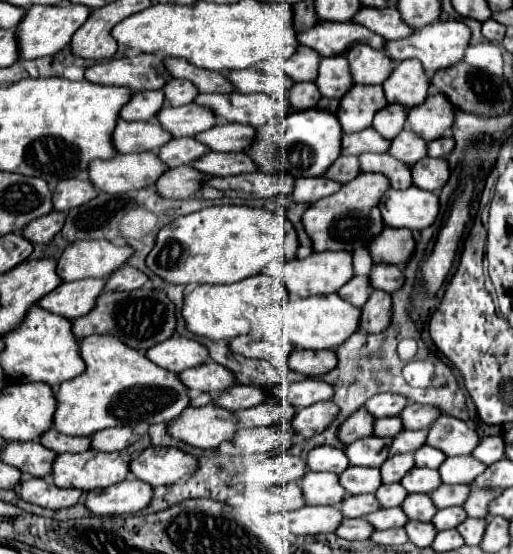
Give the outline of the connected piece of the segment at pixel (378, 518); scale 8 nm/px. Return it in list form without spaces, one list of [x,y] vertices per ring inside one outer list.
[[[396,507],[396,509],[380,509],[380,511],[370,513],[366,519],[370,519],[370,523],[372,523],[376,529],[404,527],[406,521],[408,521],[408,517],[406,517],[406,513],[402,511],[402,507]]]

